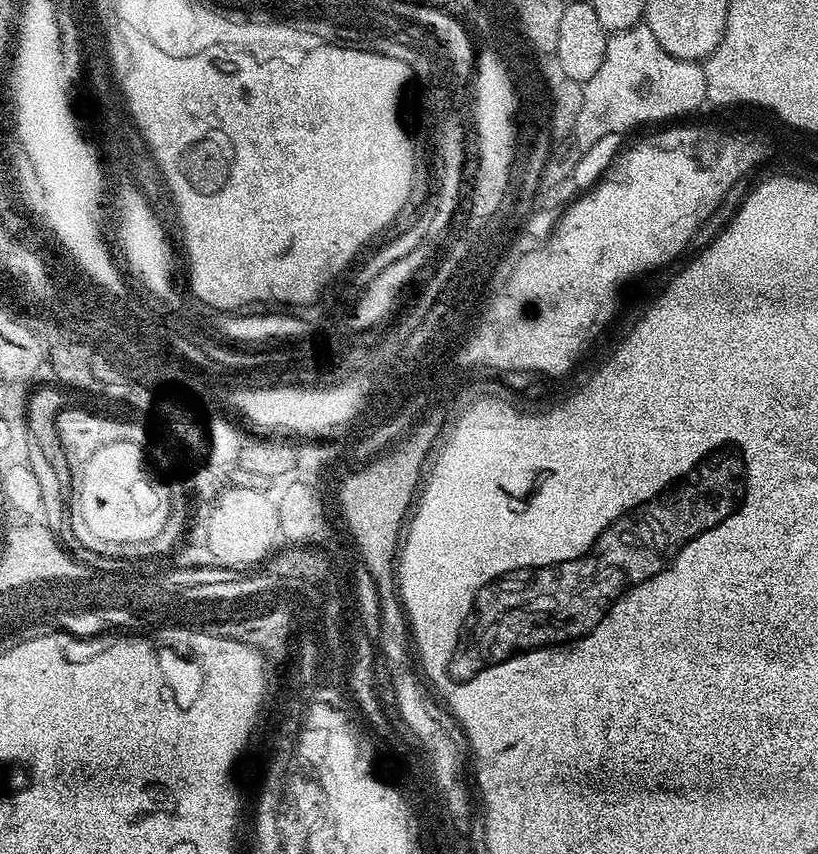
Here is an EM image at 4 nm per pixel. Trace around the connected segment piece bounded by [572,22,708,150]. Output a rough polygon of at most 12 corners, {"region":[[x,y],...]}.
{"region":[[647,23],[583,81],[582,150],[707,101],[703,67]]}

